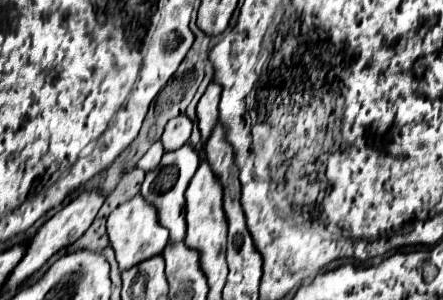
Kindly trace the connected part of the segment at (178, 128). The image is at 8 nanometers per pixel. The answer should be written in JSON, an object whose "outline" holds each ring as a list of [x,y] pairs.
{"outline":[[[181,114],[177,118],[171,118],[167,122],[167,126],[165,126],[163,136],[161,136],[165,150],[181,148],[181,144],[185,144],[189,140],[189,136],[191,136],[191,126],[193,124],[191,124],[191,120],[185,114]]]}

